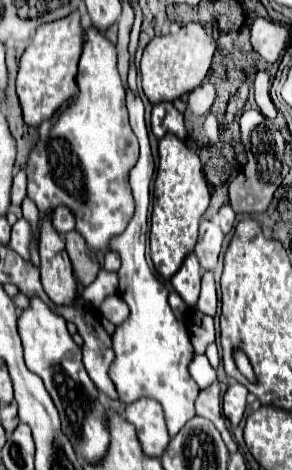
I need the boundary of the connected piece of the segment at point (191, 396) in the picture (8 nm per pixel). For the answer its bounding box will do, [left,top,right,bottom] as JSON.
[109,92,199,438]

